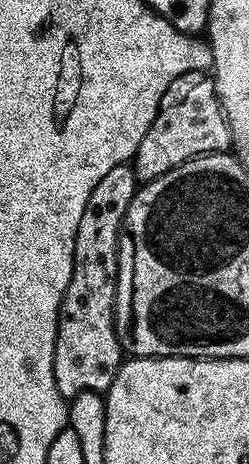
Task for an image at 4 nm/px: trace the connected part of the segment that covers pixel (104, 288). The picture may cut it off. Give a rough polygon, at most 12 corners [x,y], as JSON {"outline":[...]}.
{"outline":[[99,179],[57,308],[59,395],[104,394],[122,367],[117,244],[139,182]]}

